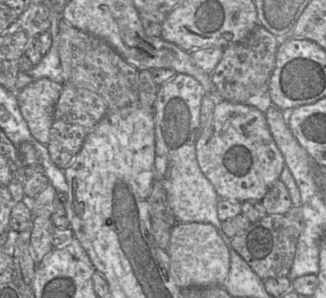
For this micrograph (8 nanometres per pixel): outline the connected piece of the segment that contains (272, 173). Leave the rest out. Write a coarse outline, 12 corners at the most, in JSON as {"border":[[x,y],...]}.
{"border":[[217,101],[196,158],[219,199],[261,201],[285,167],[265,114]]}

